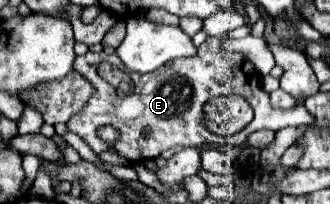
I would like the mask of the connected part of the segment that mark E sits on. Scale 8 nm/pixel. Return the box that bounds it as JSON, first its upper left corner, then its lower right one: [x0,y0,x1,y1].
[68,38,312,162]

